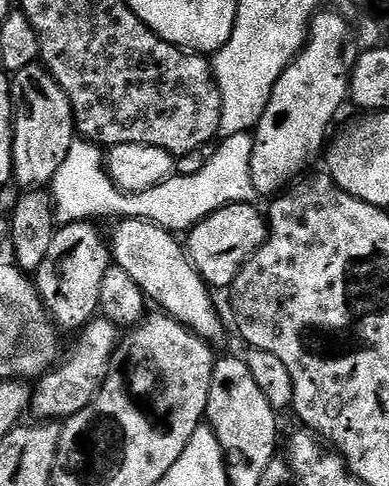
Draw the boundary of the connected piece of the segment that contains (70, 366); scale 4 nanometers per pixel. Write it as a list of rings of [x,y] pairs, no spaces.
[[[95,316],[77,334],[78,342],[70,353],[70,358],[54,366],[43,377],[37,378],[30,394],[29,412],[35,413],[39,422],[65,419],[84,411],[88,403],[101,391],[103,383],[112,372],[116,360],[116,350],[120,344],[119,326],[113,325],[107,317]]]

